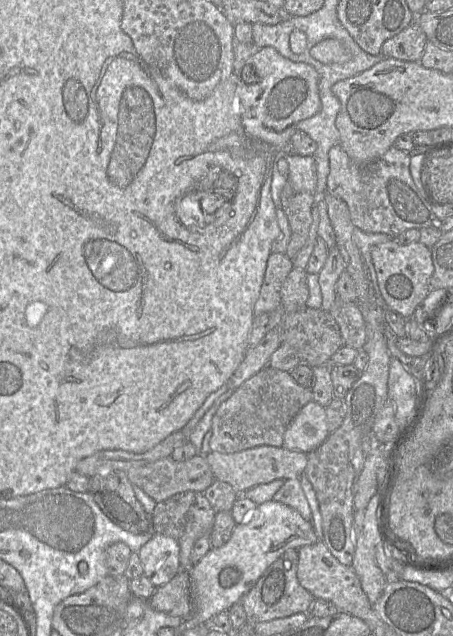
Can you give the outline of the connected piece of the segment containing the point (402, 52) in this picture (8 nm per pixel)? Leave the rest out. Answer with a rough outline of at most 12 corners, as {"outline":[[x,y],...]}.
{"outline":[[417,22],[384,42],[381,54],[419,62],[427,37]]}

